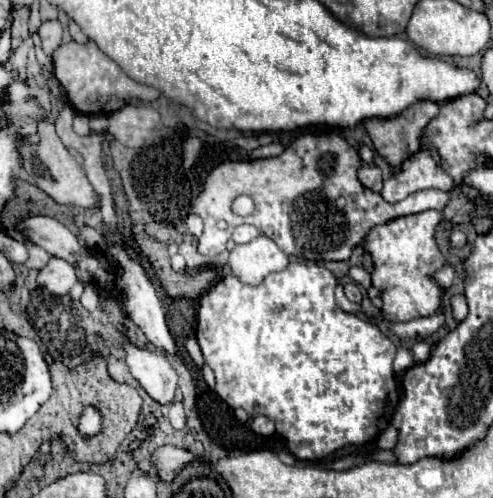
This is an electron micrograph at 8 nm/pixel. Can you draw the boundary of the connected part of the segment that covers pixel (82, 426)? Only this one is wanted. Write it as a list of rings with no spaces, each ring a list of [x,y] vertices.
[[[87,408],[81,416],[81,422],[79,422],[79,430],[83,436],[93,436],[97,432],[101,432],[101,412],[97,408]]]

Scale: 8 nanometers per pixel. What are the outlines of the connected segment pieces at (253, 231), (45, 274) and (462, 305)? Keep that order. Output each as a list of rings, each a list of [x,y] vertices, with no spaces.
[[[241,224],[239,228],[235,228],[235,232],[233,232],[233,242],[235,244],[247,244],[247,242],[251,242],[253,238],[257,238],[261,232],[255,228],[255,226],[251,226],[251,224]]]
[[[51,258],[49,264],[39,270],[37,282],[45,290],[49,290],[53,296],[65,296],[77,282],[77,274],[69,262],[61,258]]]
[[[453,294],[451,300],[449,300],[449,304],[451,304],[451,310],[453,310],[453,318],[455,318],[457,322],[461,322],[461,320],[467,316],[467,302],[465,302],[465,296]]]

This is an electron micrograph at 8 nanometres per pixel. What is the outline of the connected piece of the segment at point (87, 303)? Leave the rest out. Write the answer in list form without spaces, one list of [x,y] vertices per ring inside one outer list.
[[[87,286],[87,288],[85,288],[85,292],[83,292],[83,296],[81,296],[81,304],[83,304],[83,308],[89,310],[89,312],[95,312],[95,310],[97,310],[99,294],[97,294],[97,290],[95,290],[93,286]]]

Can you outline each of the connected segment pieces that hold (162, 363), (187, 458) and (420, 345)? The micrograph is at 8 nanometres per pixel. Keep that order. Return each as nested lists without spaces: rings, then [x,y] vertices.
[[[125,340],[125,350],[129,372],[143,386],[143,390],[155,402],[171,404],[177,390],[177,374],[167,356],[153,346],[145,346],[145,350],[139,350],[129,340]]]
[[[165,444],[159,446],[153,454],[151,454],[151,464],[157,470],[159,480],[163,482],[173,482],[173,478],[195,460],[195,454],[187,448],[179,448],[173,444]]]
[[[417,340],[413,346],[411,346],[411,352],[415,356],[417,362],[425,362],[429,358],[429,352],[431,352],[431,346],[425,342],[425,340]]]

